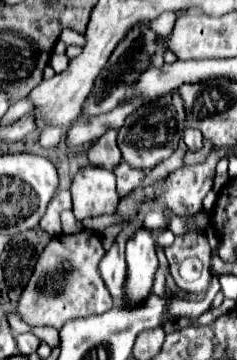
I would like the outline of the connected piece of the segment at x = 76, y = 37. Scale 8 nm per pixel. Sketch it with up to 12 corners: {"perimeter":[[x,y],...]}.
{"perimeter":[[64,29],[59,40],[67,46],[83,47],[84,35],[72,29]]}

